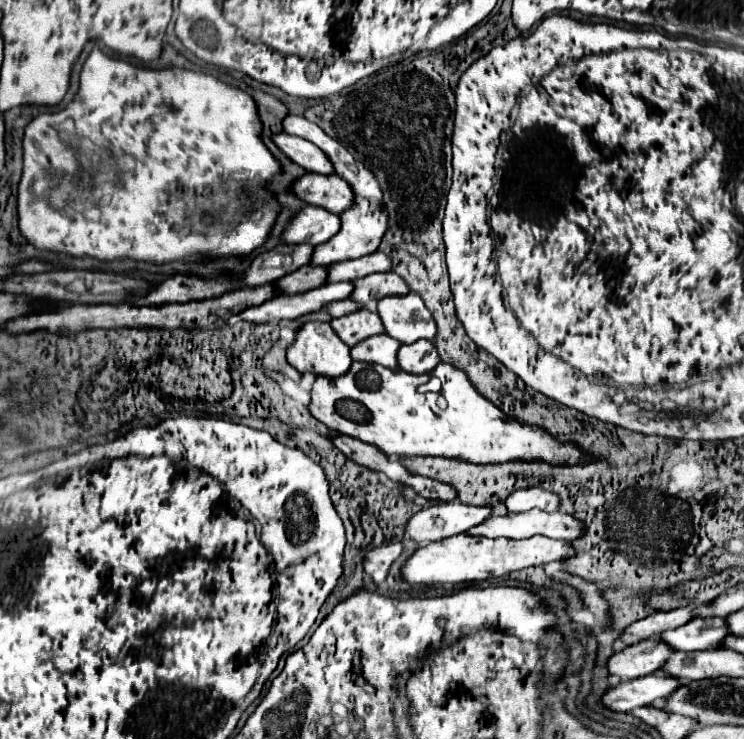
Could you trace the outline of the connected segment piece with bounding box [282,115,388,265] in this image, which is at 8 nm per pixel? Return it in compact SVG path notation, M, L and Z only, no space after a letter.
M286 115L282 121L282 127L284 127L284 133L304 137L306 141L312 141L318 149L322 149L326 153L326 157L330 159L336 175L340 179L344 179L354 193L354 203L338 215L340 217L340 231L326 243L320 243L314 247L310 265L328 265L328 263L336 263L336 259L358 259L360 255L374 253L378 249L380 239L382 239L386 225L388 225L388 217L382 207L382 191L376 183L376 177L360 161L356 161L340 143L336 143L332 137L328 137L318 125L310 123L308 119L298 117L298 115Z

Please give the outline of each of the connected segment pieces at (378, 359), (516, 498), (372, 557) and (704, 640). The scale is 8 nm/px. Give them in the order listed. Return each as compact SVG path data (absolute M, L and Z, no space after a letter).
M386 333L372 335L368 339L362 339L358 345L350 349L350 355L354 361L368 361L368 363L380 363L384 367L396 369L396 347L400 343L392 339Z
M528 487L518 489L506 499L508 513L524 513L530 509L542 509L542 511L556 511L558 509L558 495L552 491L544 491L540 487Z
M400 543L380 545L380 547L376 547L376 549L372 549L372 551L368 551L364 555L364 571L372 577L372 581L376 585L380 585L386 579L392 561L398 559L400 553L402 553L402 545Z
M708 617L708 619L692 619L686 625L656 635L656 639L660 639L662 643L670 645L676 651L702 651L702 649L718 649L720 639L724 639L724 635L728 635L724 619Z

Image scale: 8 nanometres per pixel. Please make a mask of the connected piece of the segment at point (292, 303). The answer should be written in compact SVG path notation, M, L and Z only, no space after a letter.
M326 283L296 295L282 295L276 299L268 299L260 305L252 305L246 311L238 313L238 317L250 323L266 323L272 319L296 319L298 315L320 311L330 301L346 299L350 293L352 283Z

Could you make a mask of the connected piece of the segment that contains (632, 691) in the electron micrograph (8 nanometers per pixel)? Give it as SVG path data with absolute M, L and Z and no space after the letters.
M652 673L632 681L620 681L616 687L610 687L600 697L600 703L610 711L626 713L636 707L646 707L664 699L664 695L668 695L668 691L672 691L672 687L678 685L680 681L672 679L670 675Z

